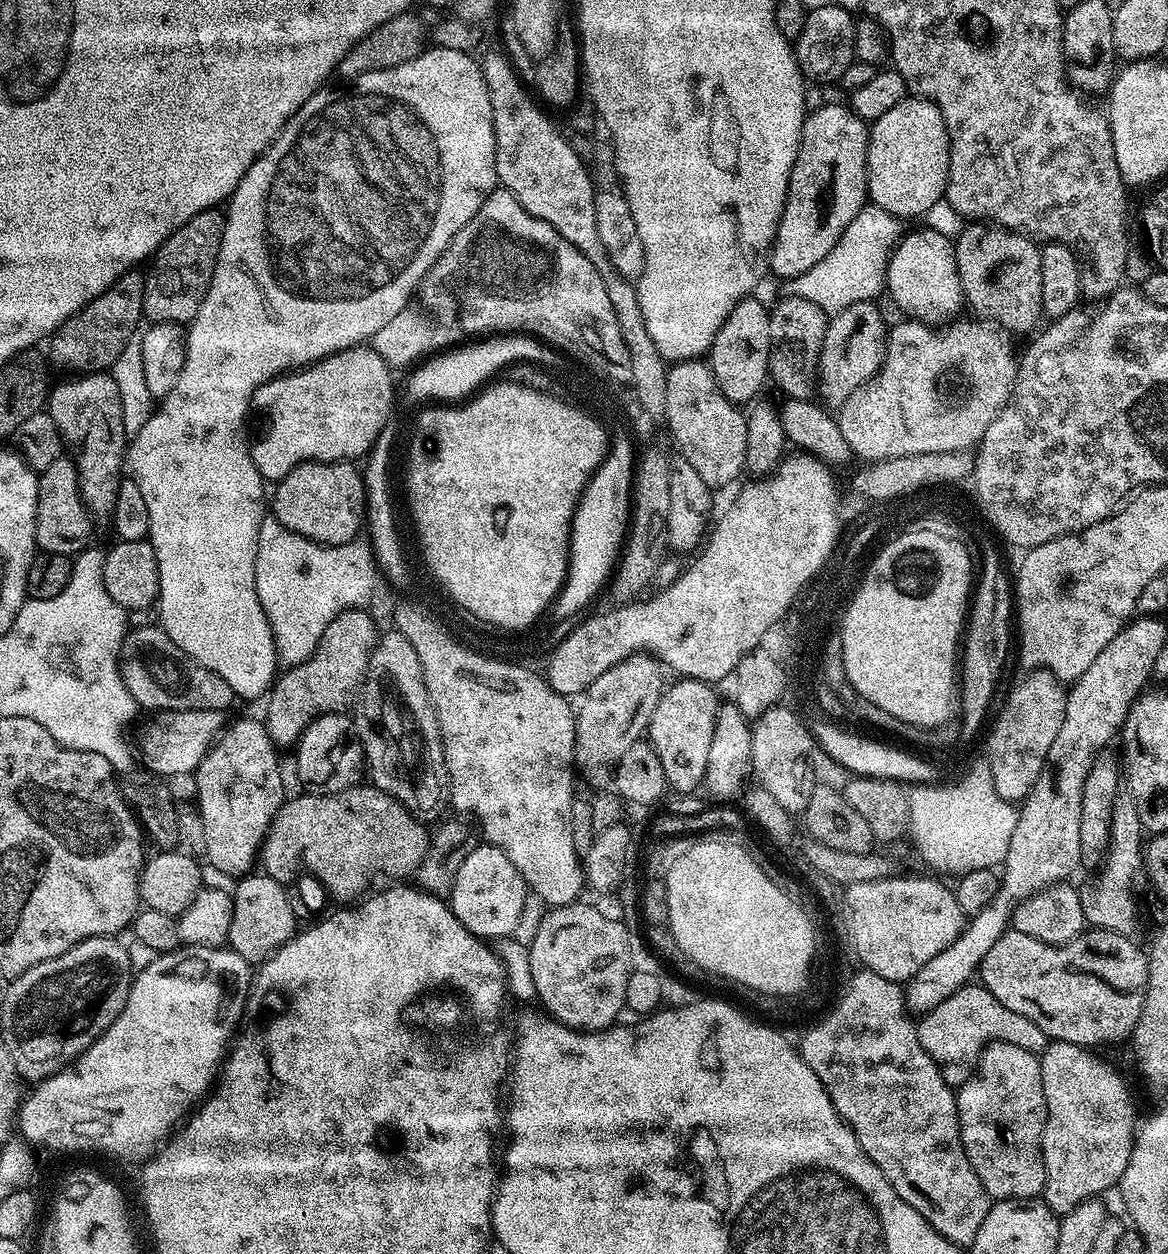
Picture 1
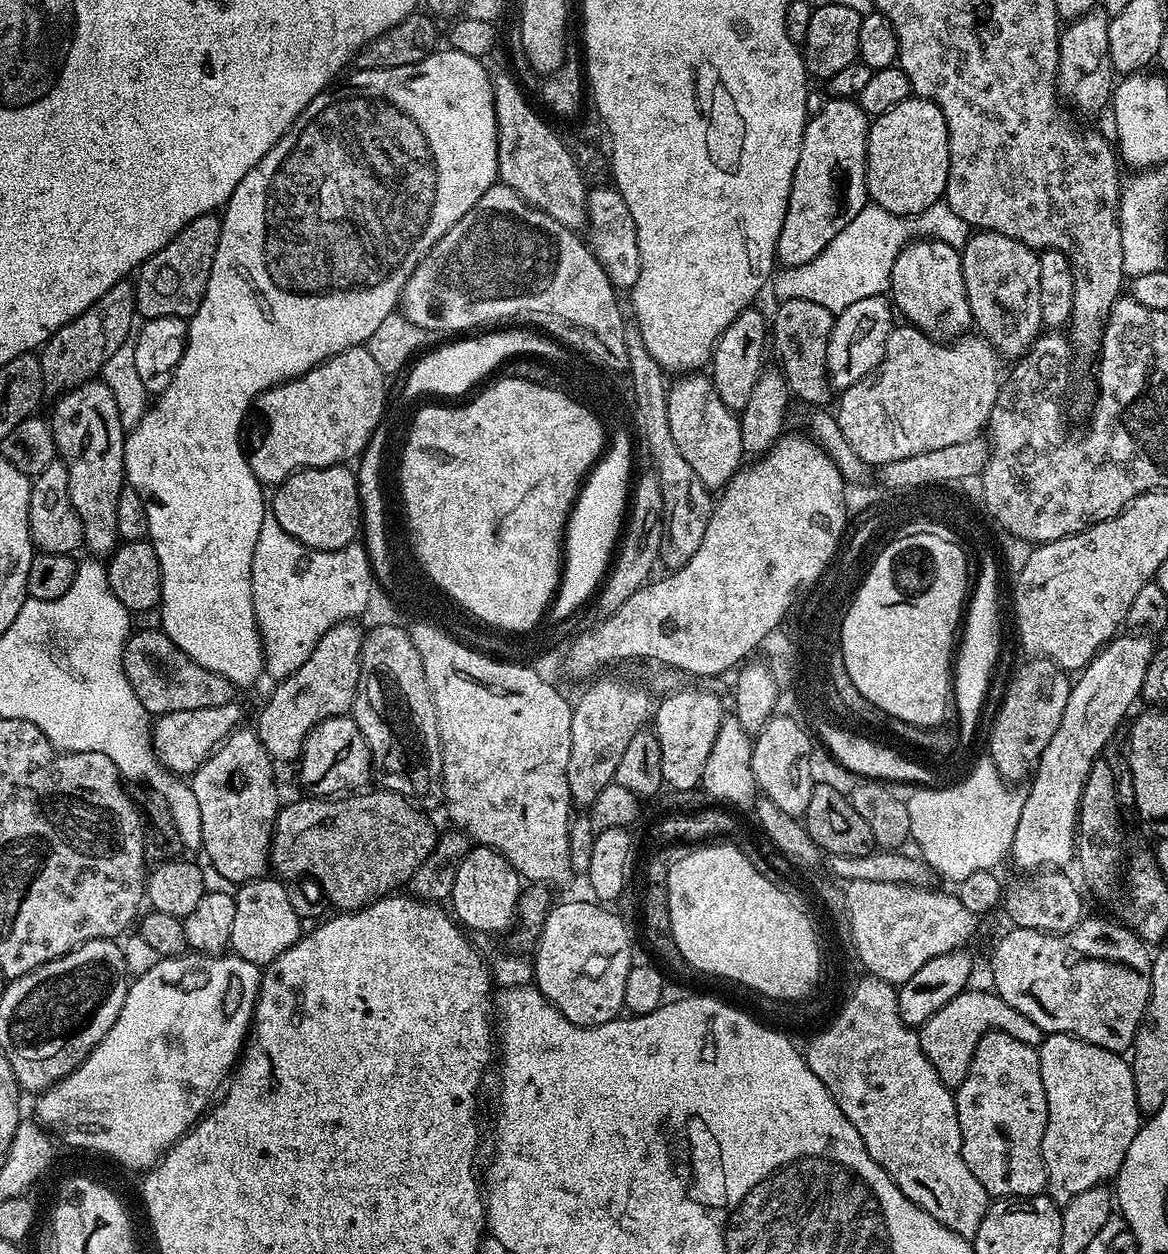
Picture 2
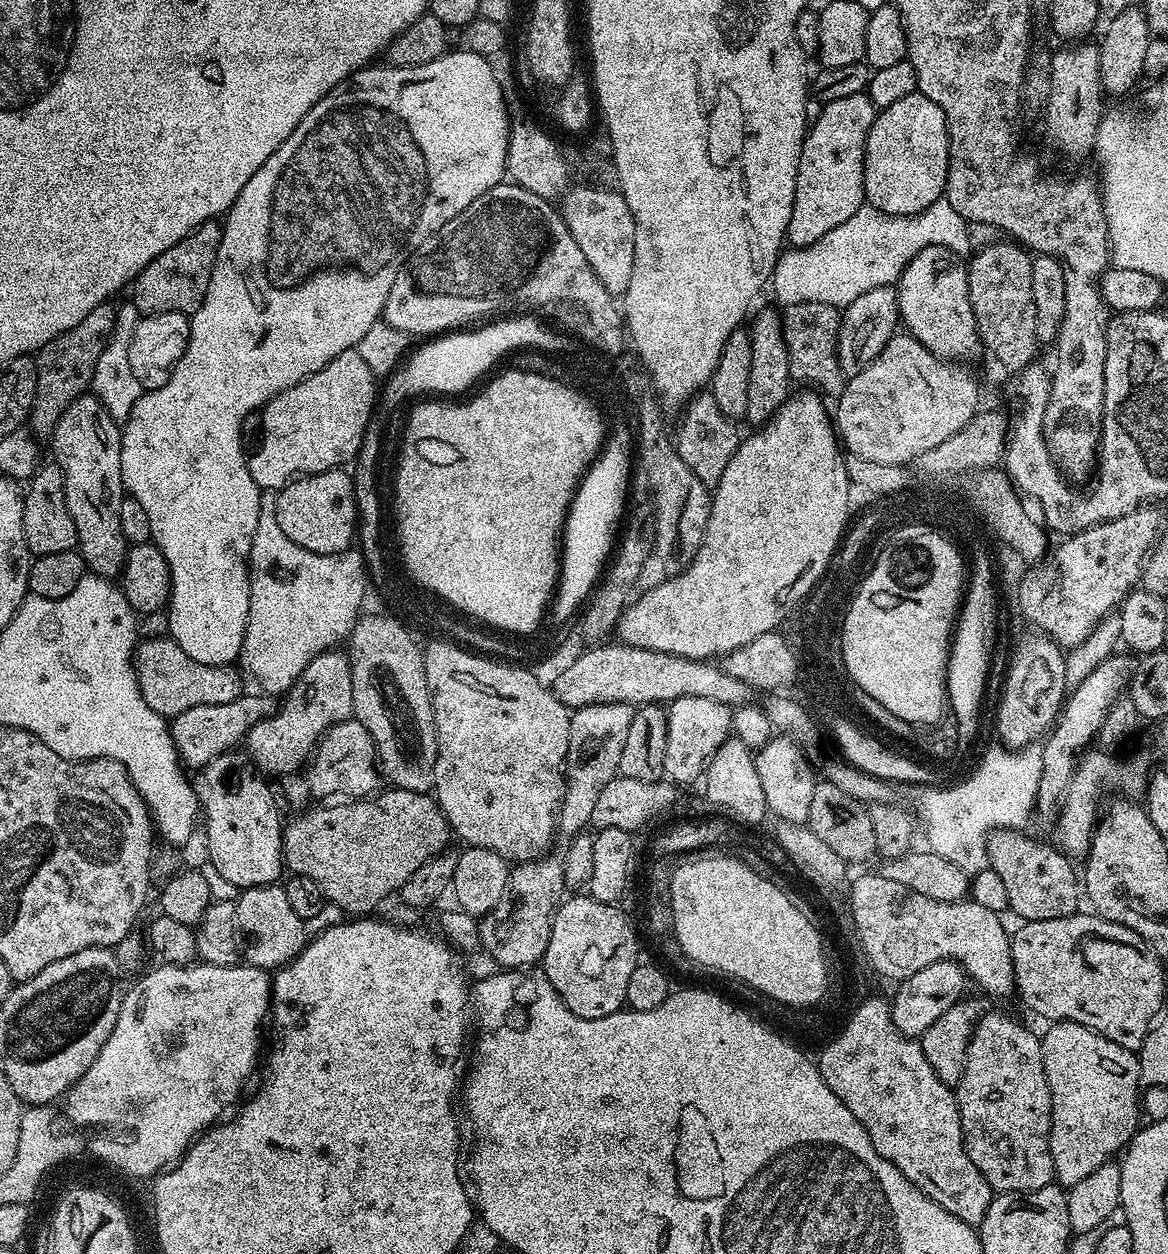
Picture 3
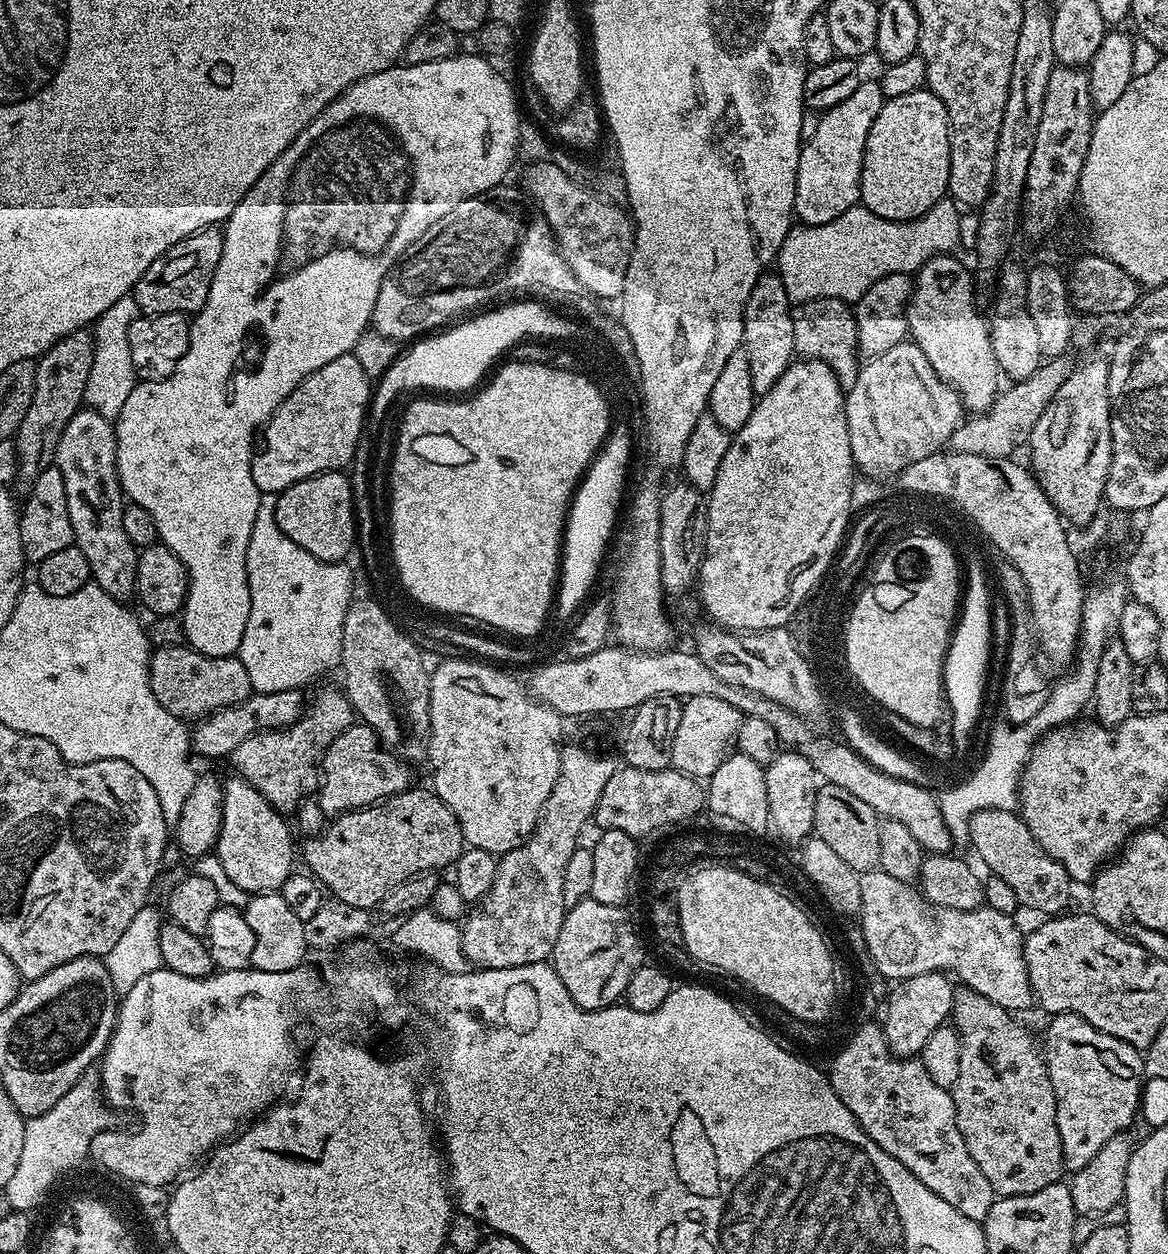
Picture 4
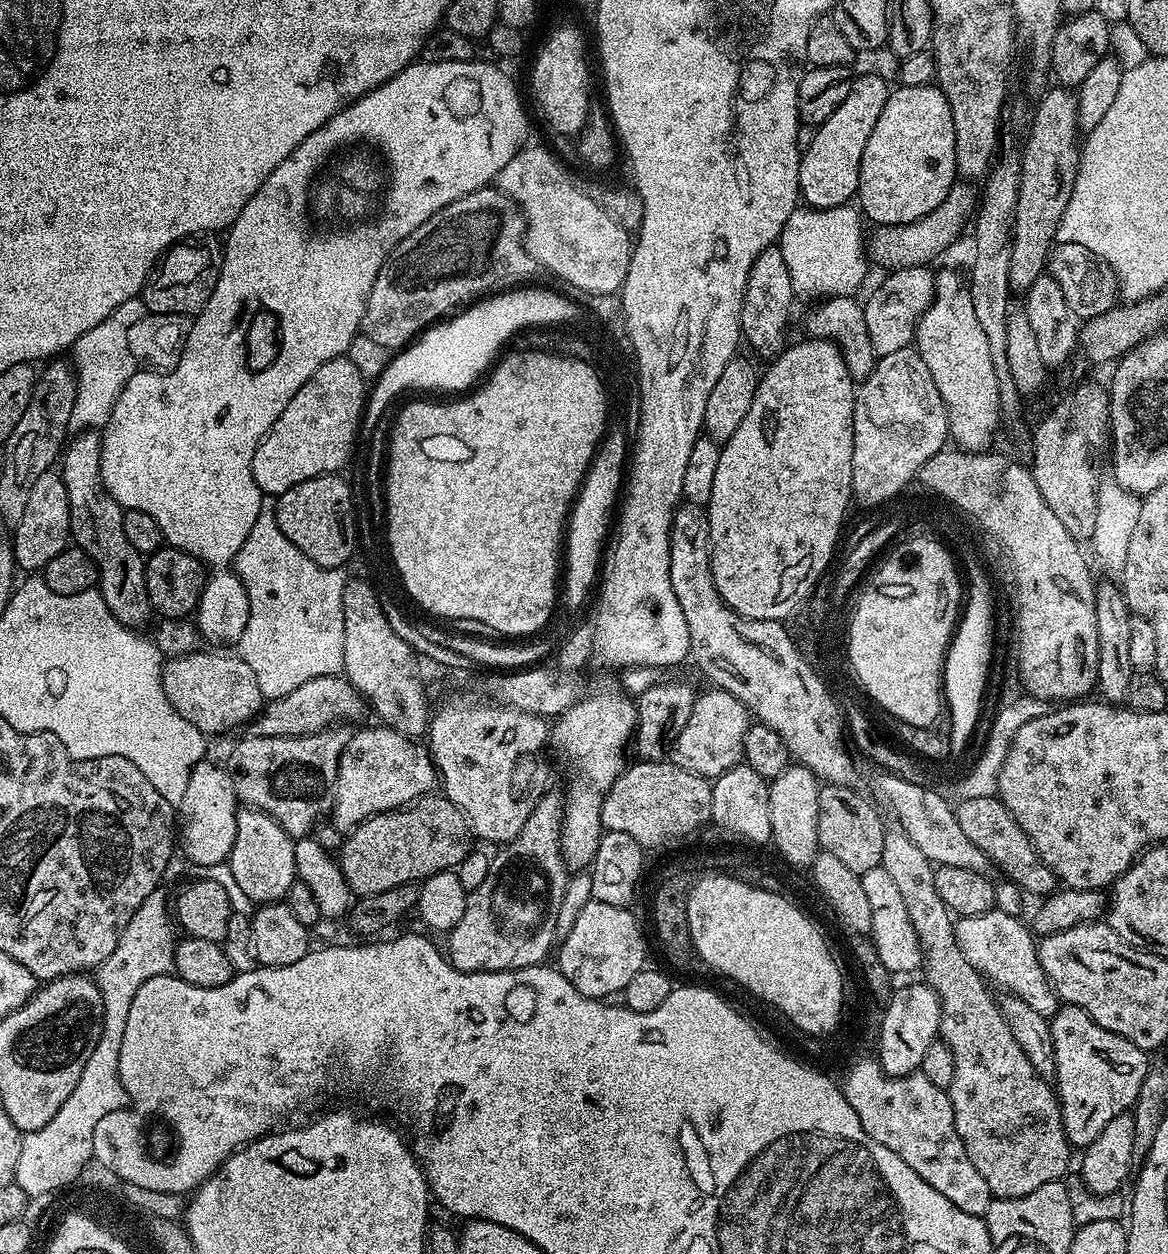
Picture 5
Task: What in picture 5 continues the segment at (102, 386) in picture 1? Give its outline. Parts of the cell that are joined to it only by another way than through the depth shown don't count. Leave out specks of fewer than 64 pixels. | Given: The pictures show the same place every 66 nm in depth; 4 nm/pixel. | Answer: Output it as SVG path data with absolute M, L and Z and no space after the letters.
M96 430L77 431L62 452L62 475L70 502L71 539L75 547L81 548L95 562L98 591L106 606L110 606L110 614L128 628L140 630L148 616L153 615L152 603L146 594L146 560L138 550L134 550L134 546L130 546L122 527L125 509L120 507L102 482L100 437L101 433Z

